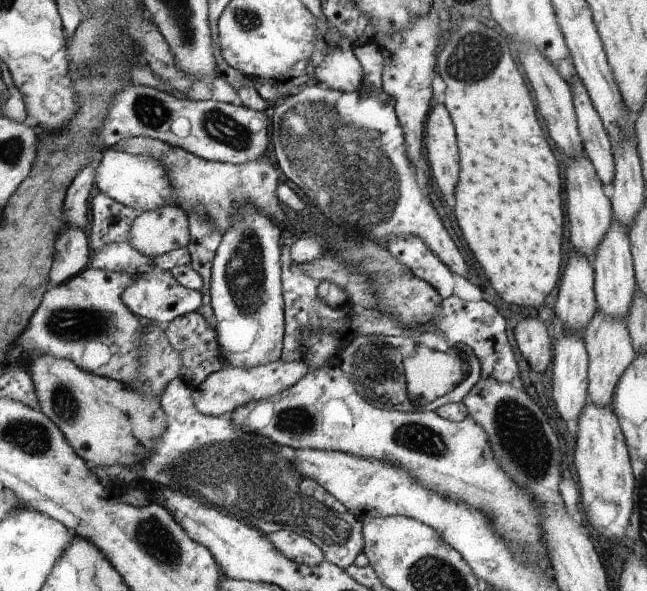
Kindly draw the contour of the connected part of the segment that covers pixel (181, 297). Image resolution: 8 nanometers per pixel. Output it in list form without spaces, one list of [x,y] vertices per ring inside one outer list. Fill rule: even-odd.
[[[152,267],[142,275],[142,278],[138,278],[132,287],[124,289],[123,301],[138,317],[165,327],[176,317],[196,312],[202,304],[202,295],[200,291],[184,288],[172,276],[171,271]]]

